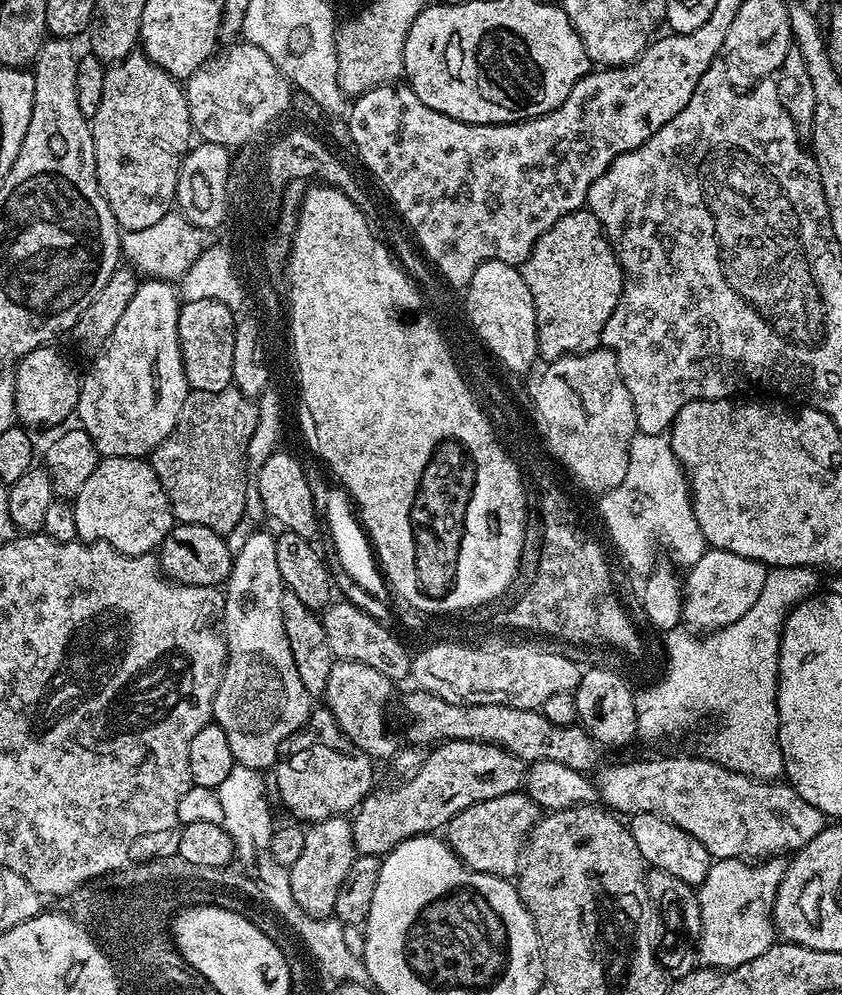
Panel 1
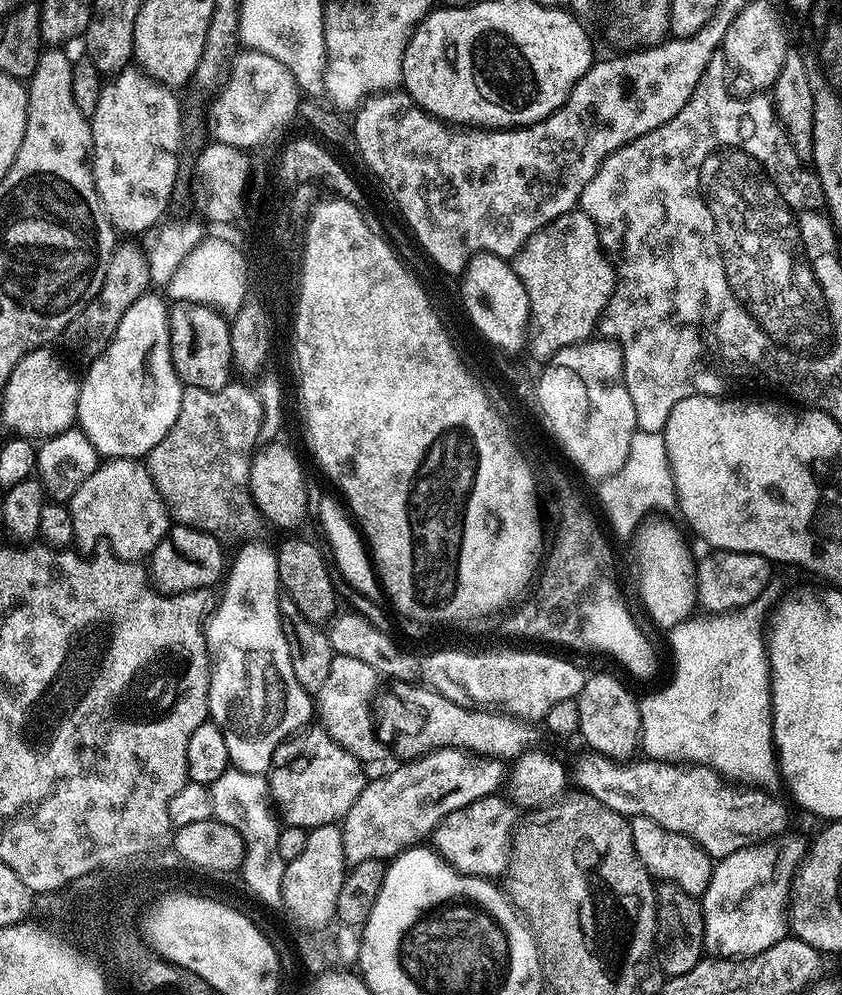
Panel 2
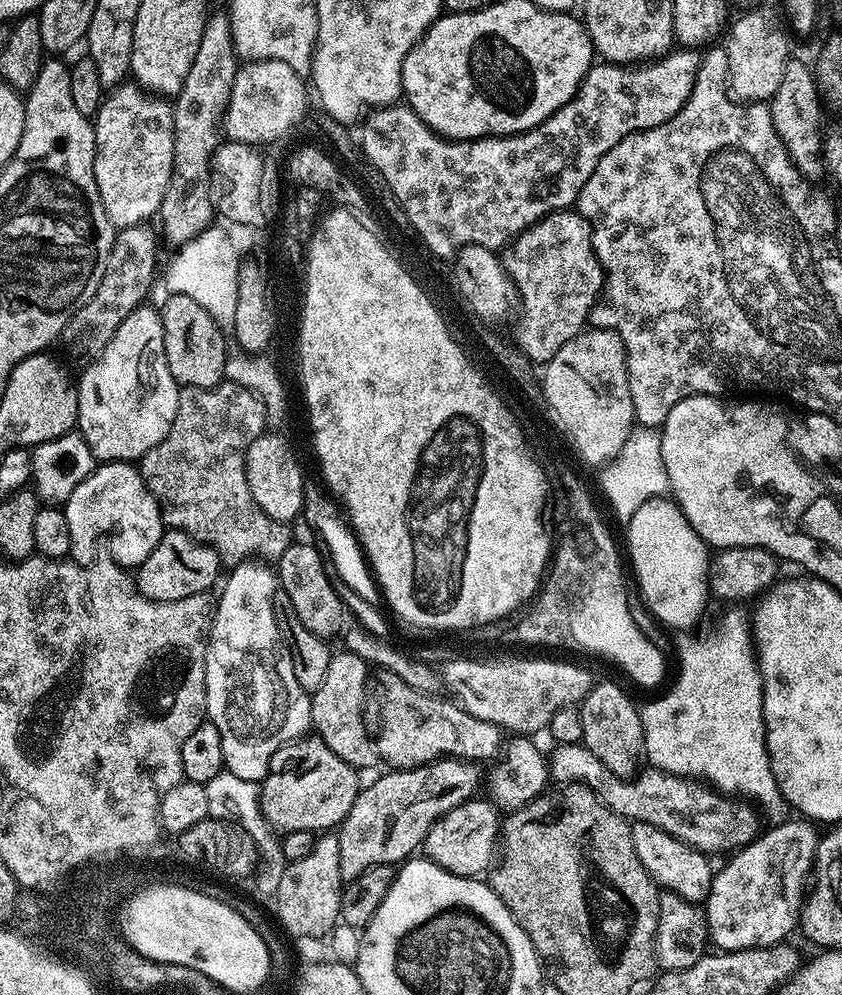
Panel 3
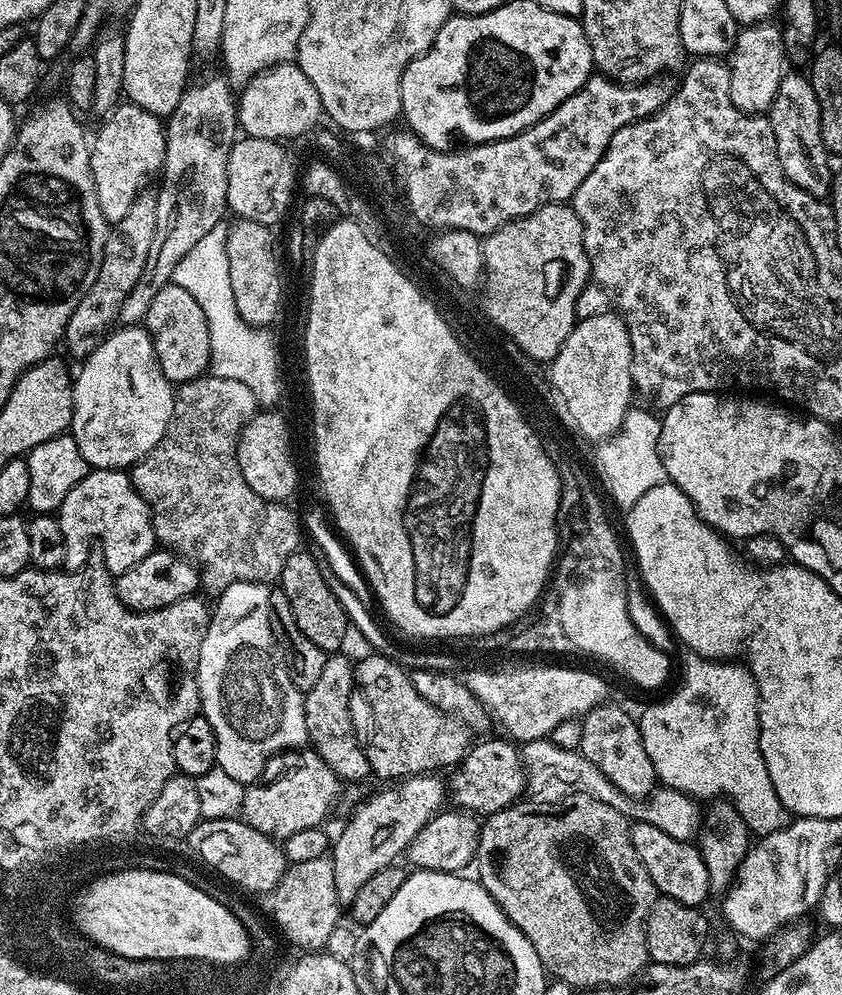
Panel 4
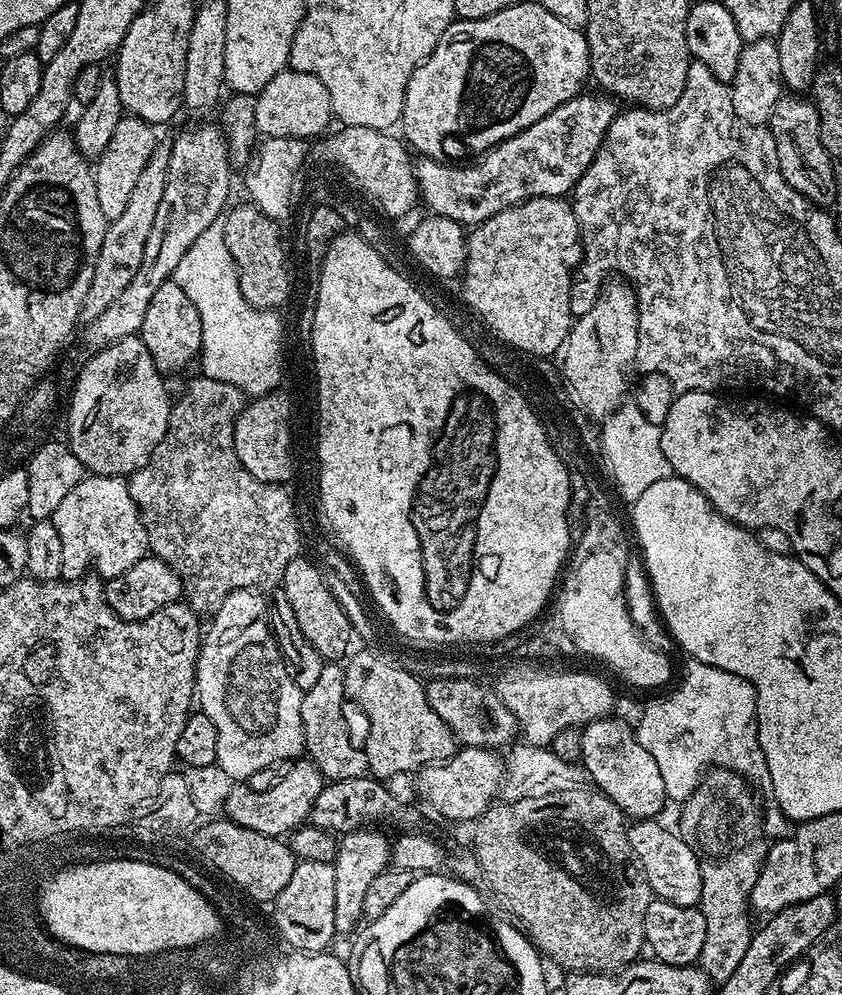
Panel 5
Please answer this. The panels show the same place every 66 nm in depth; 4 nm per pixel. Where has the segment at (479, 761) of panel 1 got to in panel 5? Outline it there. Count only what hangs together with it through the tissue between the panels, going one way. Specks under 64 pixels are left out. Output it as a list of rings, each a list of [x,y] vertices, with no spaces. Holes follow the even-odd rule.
[[[376,826],[358,828],[355,832],[345,832],[339,837],[334,866],[334,926],[337,933],[355,933],[361,927],[364,915],[362,902],[370,882],[378,878],[390,864],[390,840],[380,833]]]

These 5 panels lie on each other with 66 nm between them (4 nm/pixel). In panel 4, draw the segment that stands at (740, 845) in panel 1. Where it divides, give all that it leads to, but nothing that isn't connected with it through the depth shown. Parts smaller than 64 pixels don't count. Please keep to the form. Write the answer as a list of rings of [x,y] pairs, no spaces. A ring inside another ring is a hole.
[[[551,738],[529,740],[520,748],[520,758],[524,762],[526,792],[533,801],[551,802],[560,800],[575,792],[585,792],[590,798],[598,798],[598,802],[606,802],[614,806],[629,821],[650,822],[650,826],[658,826],[658,830],[666,830],[670,838],[691,841],[702,827],[702,808],[695,799],[673,788],[657,786],[646,798],[627,796],[618,790],[600,770],[590,762],[579,750],[562,750],[554,746]]]

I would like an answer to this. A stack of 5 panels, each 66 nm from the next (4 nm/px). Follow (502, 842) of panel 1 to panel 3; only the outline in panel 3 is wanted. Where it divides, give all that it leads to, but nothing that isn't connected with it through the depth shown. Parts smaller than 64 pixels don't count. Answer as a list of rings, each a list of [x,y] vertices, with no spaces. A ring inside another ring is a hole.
[[[487,798],[462,801],[458,806],[454,806],[454,810],[438,818],[434,826],[430,826],[422,845],[423,855],[455,876],[476,878],[487,873],[494,860],[498,833],[502,827],[501,817],[496,815],[498,815],[496,805]]]

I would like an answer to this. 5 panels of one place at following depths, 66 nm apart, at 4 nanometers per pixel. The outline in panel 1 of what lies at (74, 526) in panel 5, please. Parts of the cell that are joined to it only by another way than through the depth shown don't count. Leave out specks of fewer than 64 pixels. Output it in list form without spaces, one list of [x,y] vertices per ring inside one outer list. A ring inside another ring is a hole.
[[[138,456],[103,457],[94,474],[86,478],[72,509],[81,541],[104,540],[127,556],[155,553],[174,523],[172,507],[166,490],[162,490],[162,482],[158,482],[158,474],[154,474],[147,459]]]

